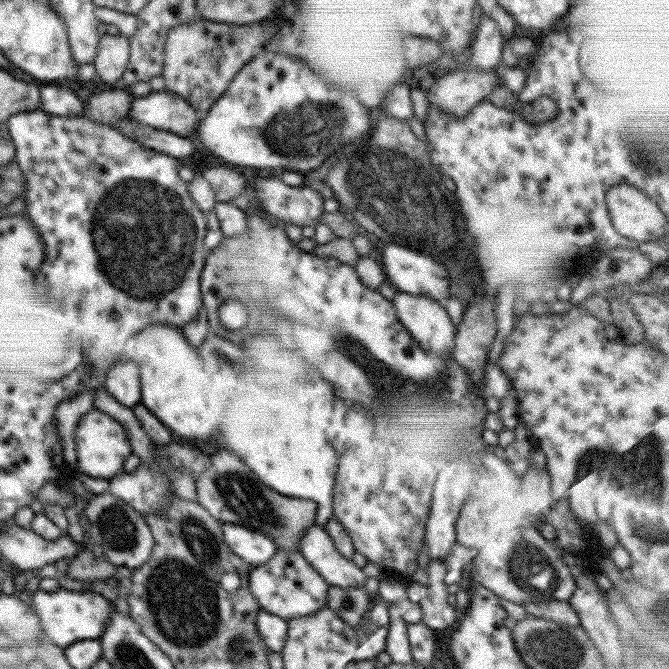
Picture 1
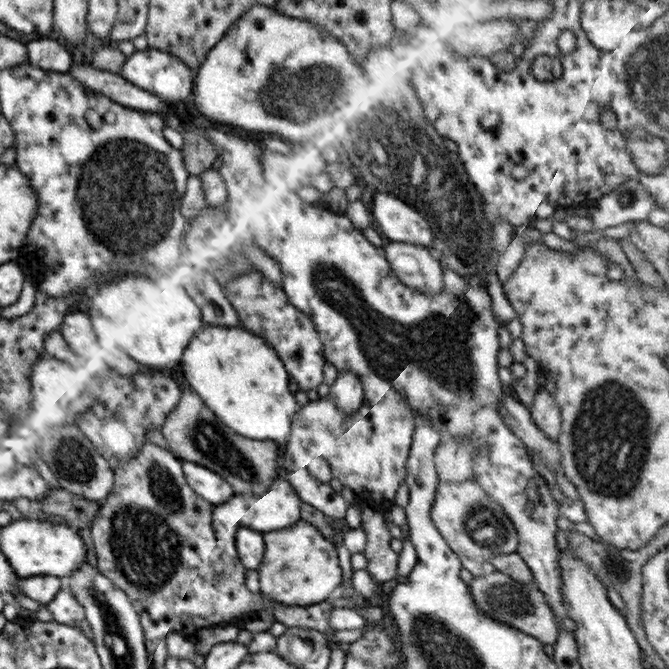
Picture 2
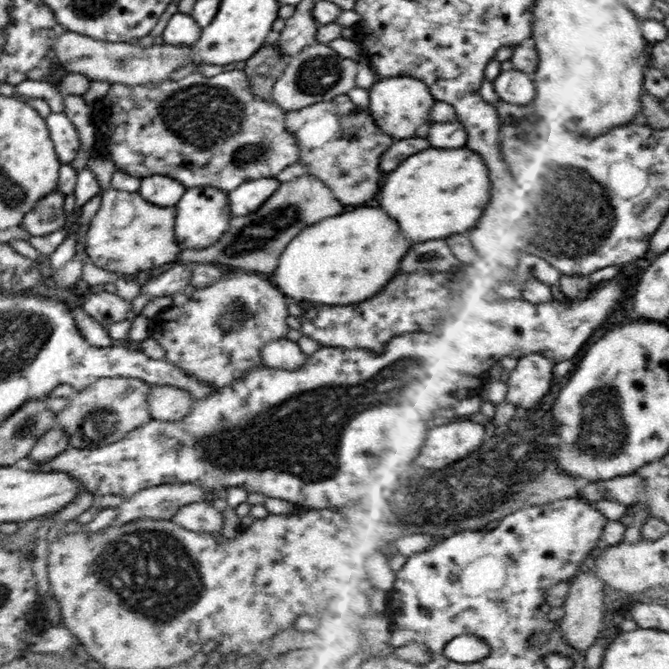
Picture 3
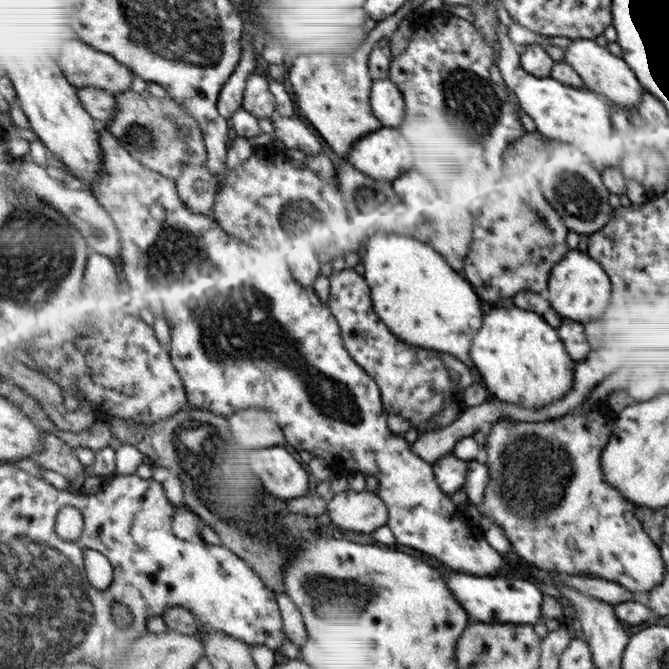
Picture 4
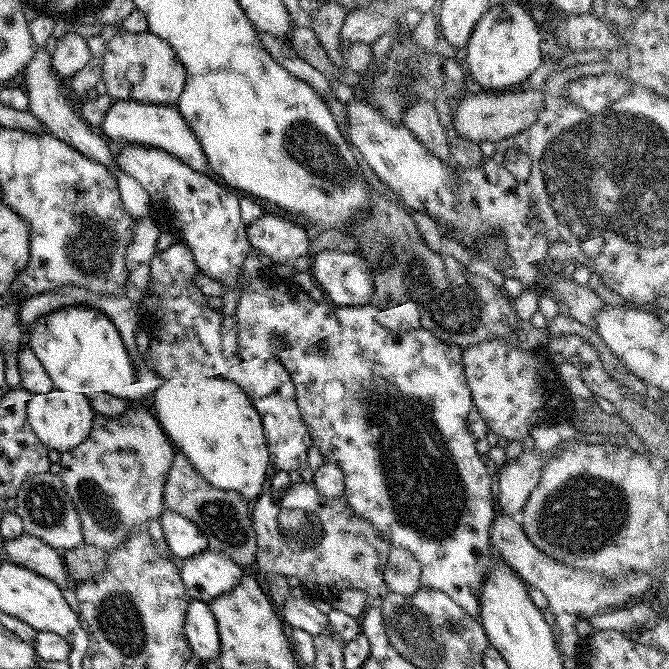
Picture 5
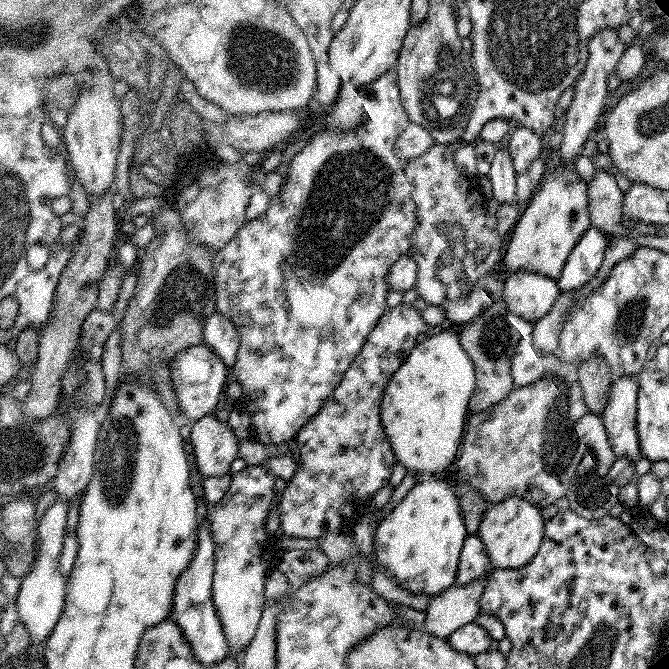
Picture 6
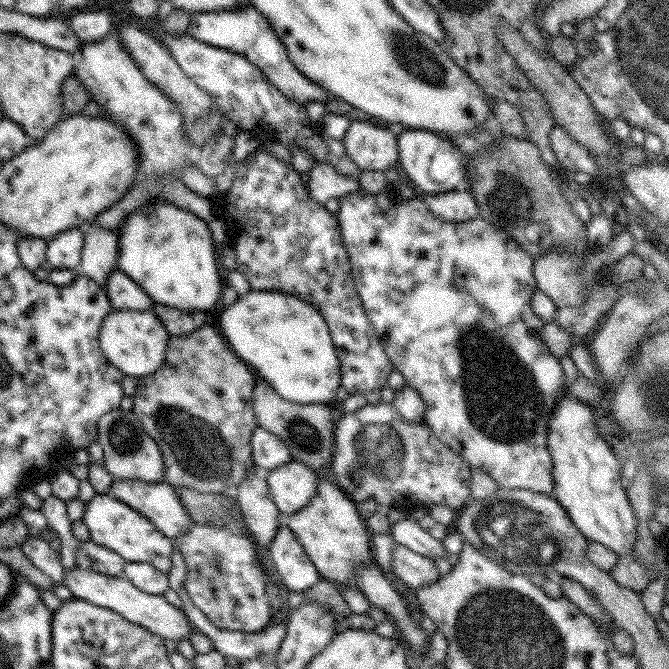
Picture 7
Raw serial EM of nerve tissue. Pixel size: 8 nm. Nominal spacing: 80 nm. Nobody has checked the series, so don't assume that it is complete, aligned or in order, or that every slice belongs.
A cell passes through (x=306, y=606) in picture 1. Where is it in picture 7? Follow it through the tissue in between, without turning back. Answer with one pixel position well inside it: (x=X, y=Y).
(x=292, y=486)

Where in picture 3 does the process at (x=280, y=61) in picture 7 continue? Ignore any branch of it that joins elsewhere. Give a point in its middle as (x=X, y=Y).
(x=667, y=283)

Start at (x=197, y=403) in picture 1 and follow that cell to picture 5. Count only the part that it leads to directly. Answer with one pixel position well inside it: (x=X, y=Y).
(x=88, y=362)

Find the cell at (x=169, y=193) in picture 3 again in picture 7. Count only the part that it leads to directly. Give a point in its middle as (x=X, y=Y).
(x=287, y=554)

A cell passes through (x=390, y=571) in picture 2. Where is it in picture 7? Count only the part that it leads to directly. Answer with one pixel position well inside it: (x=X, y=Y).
(x=417, y=572)

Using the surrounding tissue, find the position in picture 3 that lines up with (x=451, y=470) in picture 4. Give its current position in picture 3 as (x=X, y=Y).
(x=523, y=284)

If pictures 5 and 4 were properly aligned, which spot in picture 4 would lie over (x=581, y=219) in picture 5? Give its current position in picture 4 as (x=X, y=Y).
(x=50, y=562)

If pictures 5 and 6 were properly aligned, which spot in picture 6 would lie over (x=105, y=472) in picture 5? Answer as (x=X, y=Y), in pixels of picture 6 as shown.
(x=532, y=460)

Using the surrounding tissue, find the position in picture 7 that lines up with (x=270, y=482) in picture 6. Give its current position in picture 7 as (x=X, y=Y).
(x=307, y=170)

